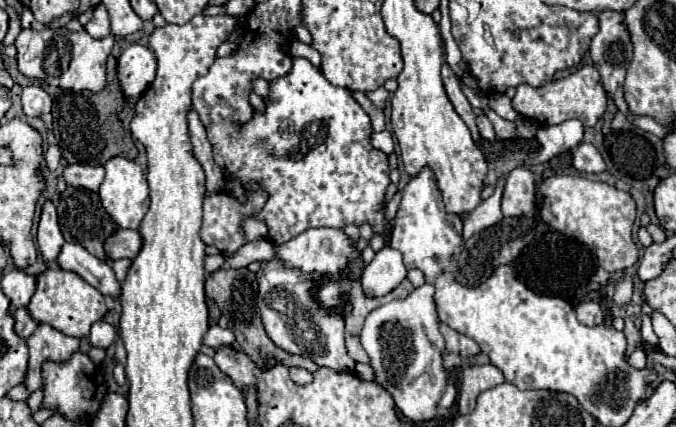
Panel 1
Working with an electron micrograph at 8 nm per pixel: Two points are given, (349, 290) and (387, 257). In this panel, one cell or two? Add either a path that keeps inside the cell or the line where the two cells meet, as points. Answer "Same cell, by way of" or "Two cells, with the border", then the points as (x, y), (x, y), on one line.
Two cells, with the border (360, 281), (365, 295), (377, 298), (388, 295), (406, 278)

